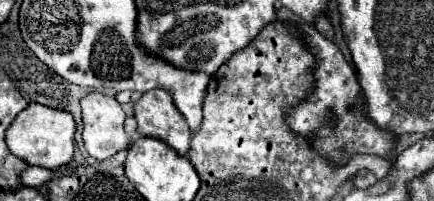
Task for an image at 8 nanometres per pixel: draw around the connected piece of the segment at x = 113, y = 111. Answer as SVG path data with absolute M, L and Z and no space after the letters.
M90 93L80 101L80 105L84 121L82 139L90 157L104 161L130 147L124 127L126 115L114 97Z

